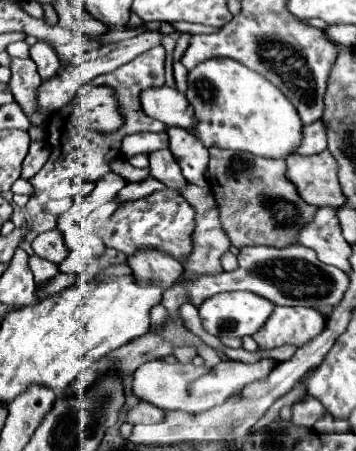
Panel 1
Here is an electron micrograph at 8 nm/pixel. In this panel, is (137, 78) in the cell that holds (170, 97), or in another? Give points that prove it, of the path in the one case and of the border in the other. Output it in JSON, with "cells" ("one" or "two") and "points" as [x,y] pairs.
{"cells":"two","points":[[165,86],[144,90],[141,93],[141,103],[144,112],[148,116],[161,120],[164,124],[167,124],[168,128]]}

